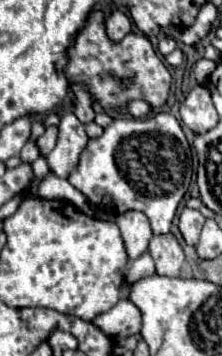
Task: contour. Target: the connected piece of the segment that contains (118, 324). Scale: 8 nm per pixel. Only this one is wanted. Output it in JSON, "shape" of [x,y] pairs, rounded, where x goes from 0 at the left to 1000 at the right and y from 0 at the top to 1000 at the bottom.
{"shape":[[[536,843],[491,876],[464,876],[410,899],[491,949],[581,949],[635,927],[635,876],[590,843]]]}

